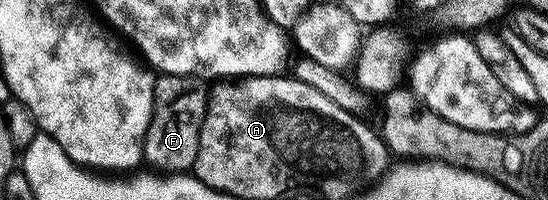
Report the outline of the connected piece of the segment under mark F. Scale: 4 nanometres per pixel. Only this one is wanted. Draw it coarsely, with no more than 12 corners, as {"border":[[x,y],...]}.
{"border":[[155,79],[142,154],[168,174],[193,169],[207,85]]}

